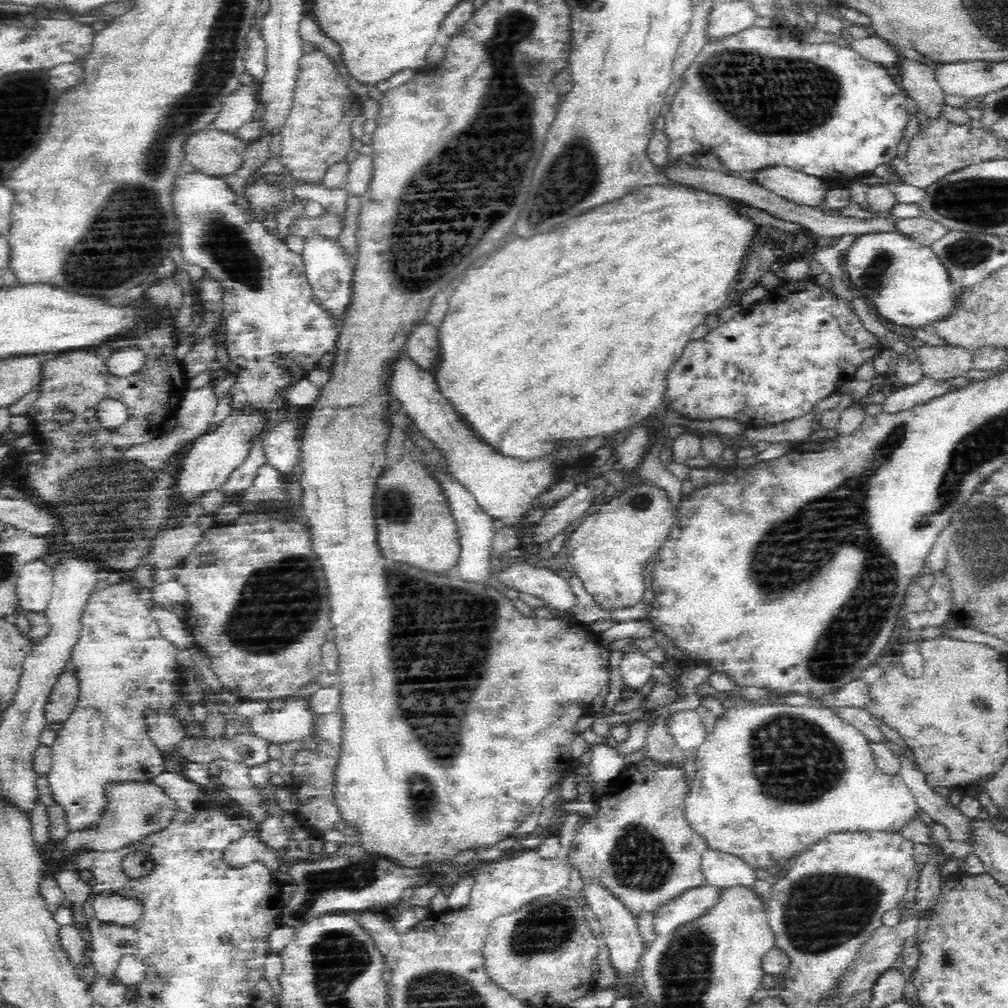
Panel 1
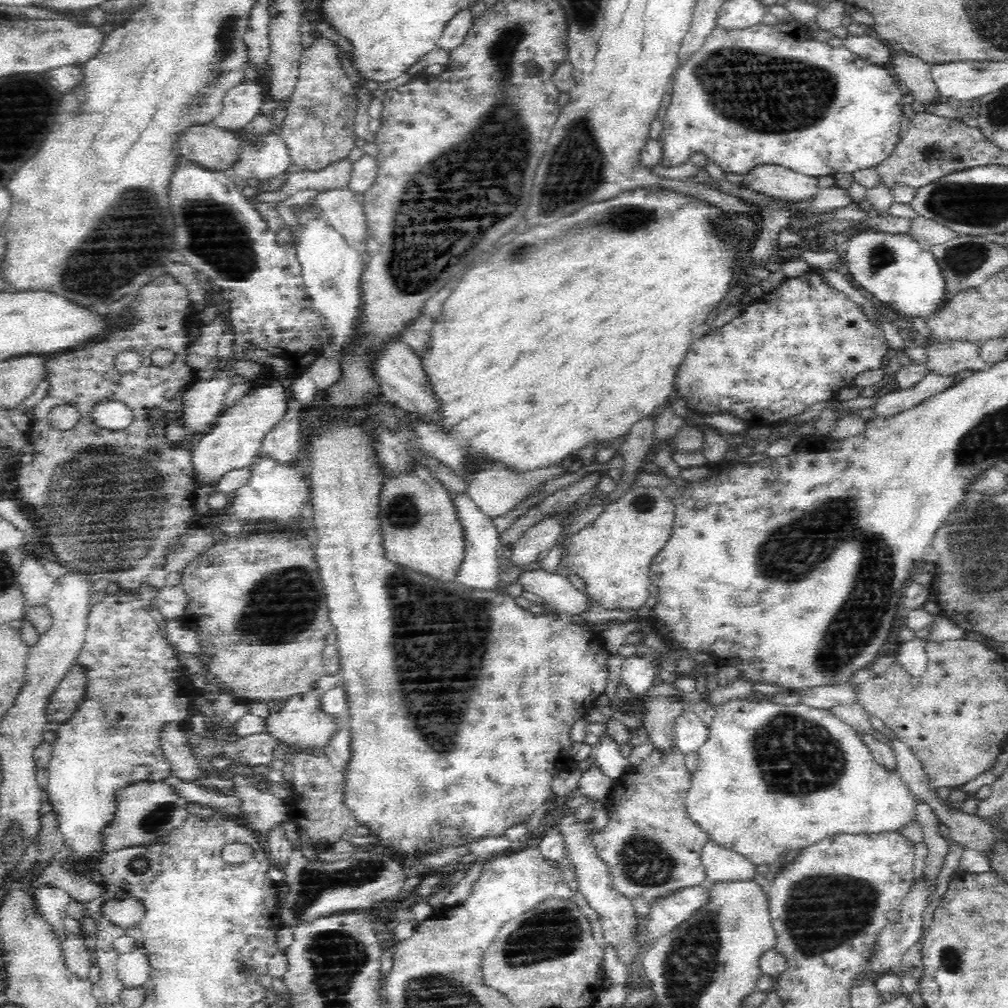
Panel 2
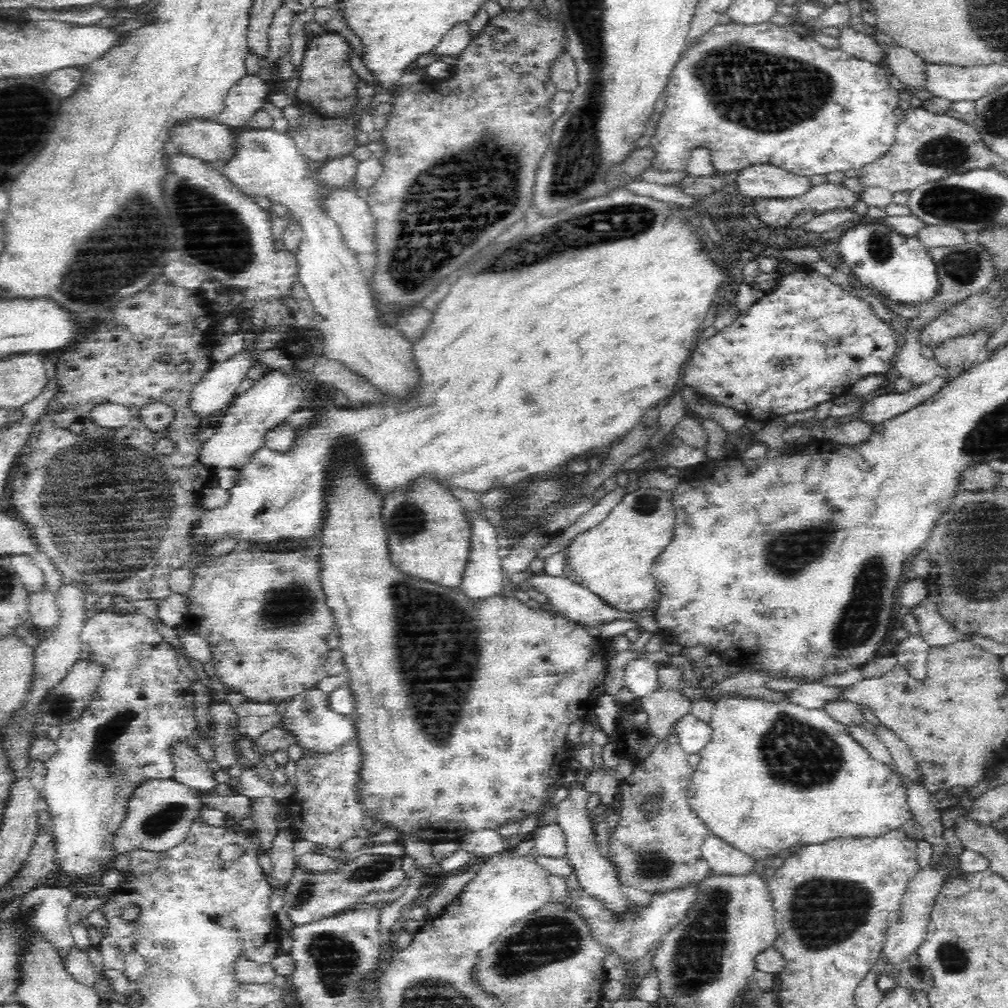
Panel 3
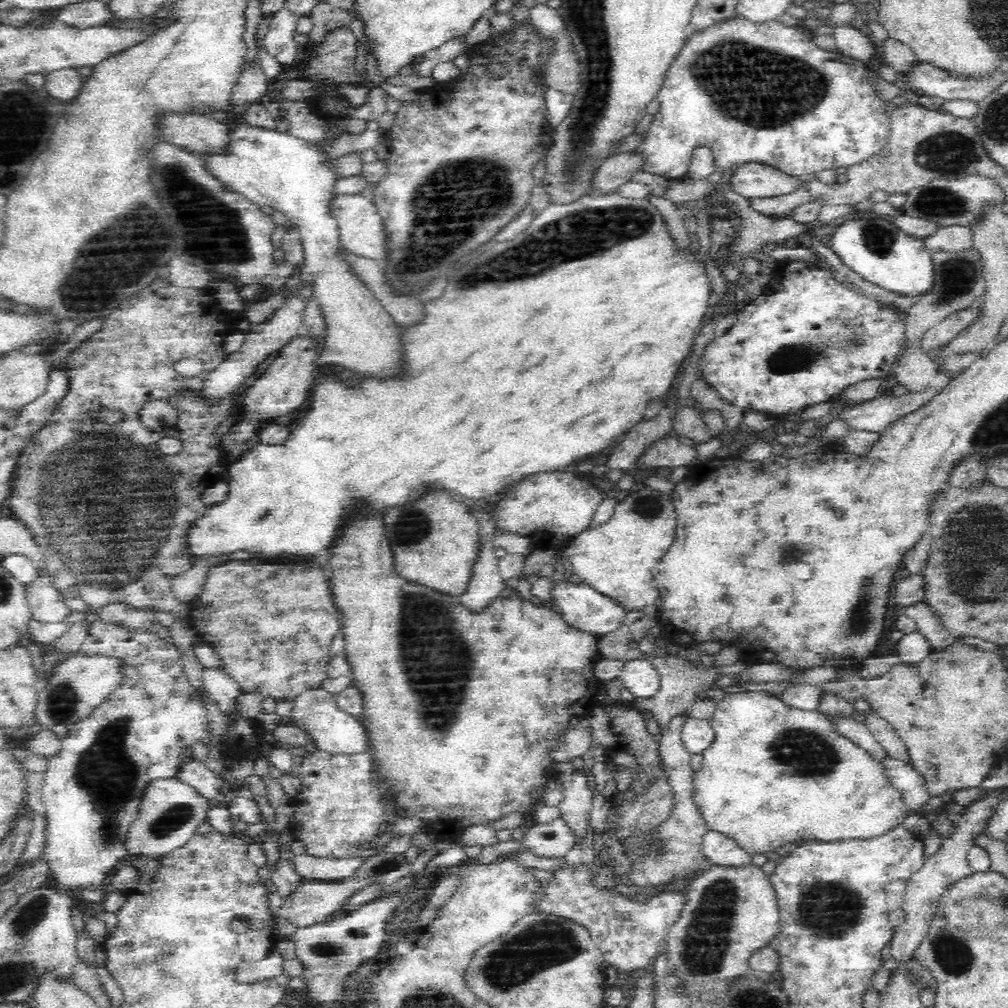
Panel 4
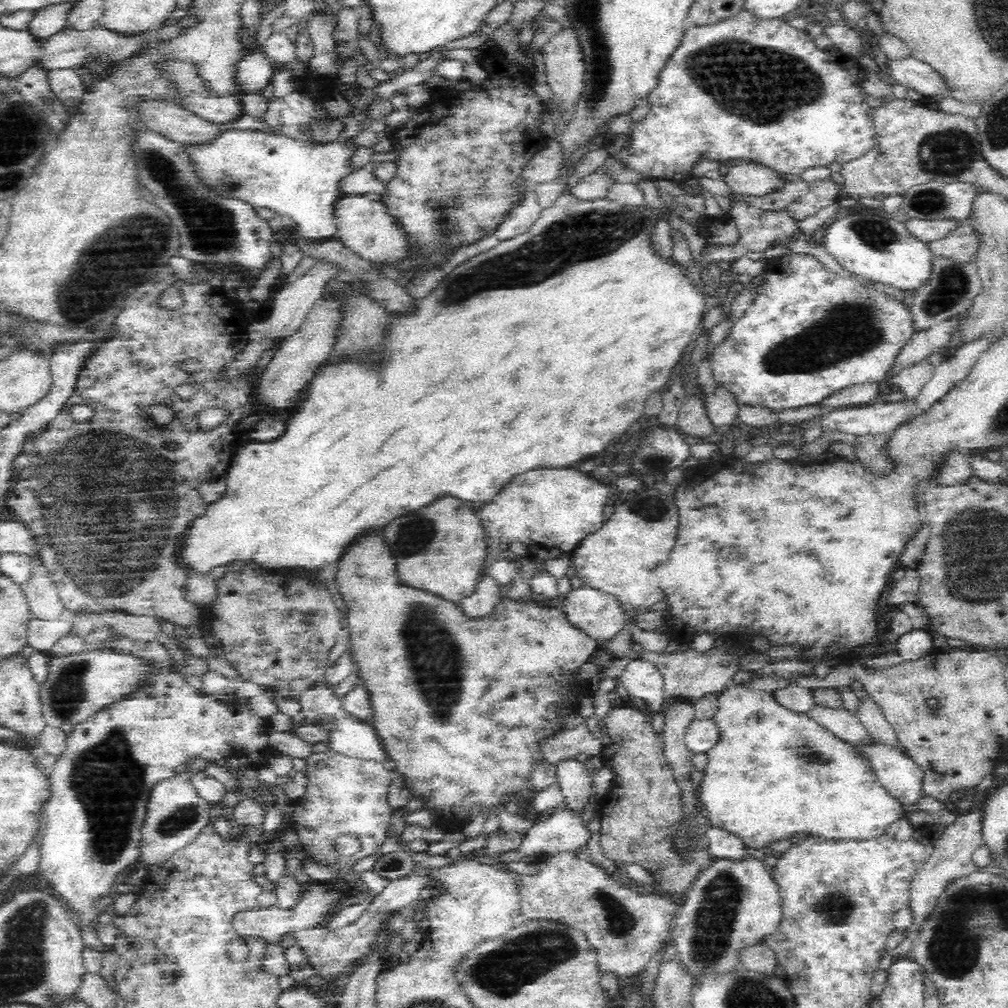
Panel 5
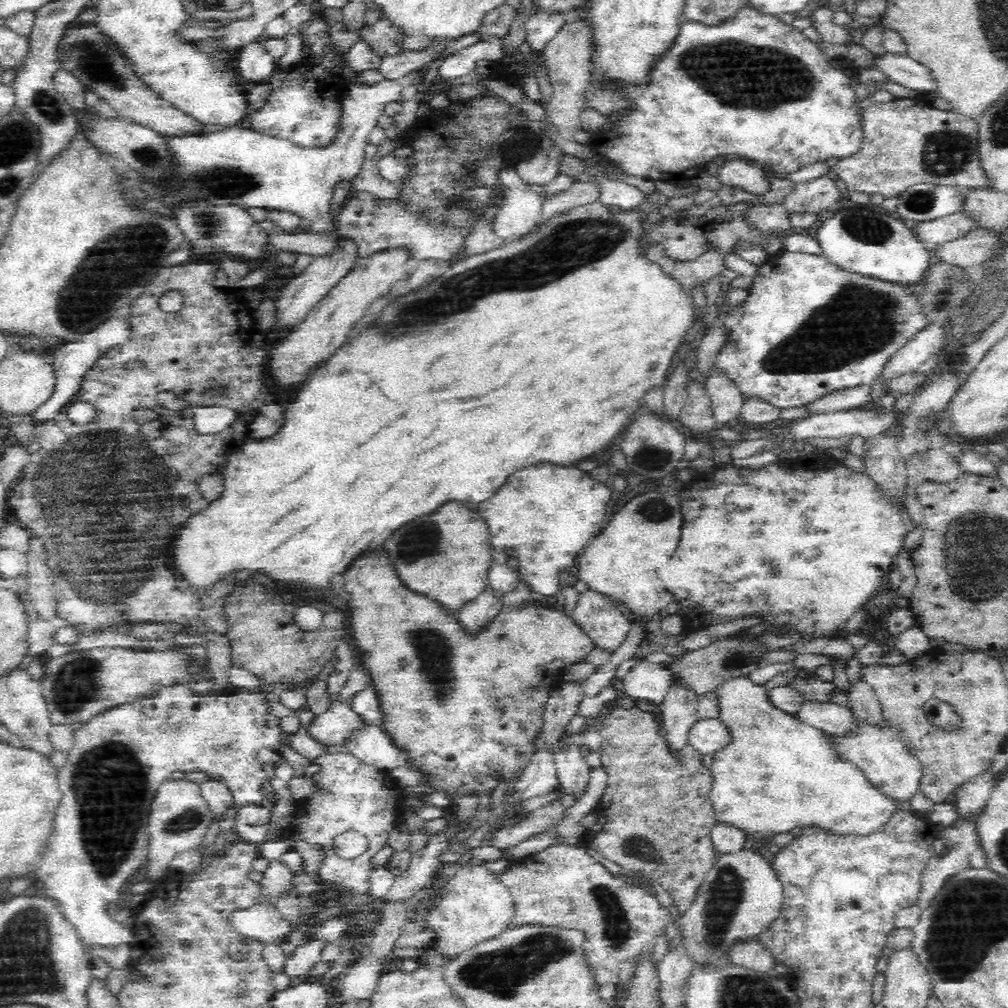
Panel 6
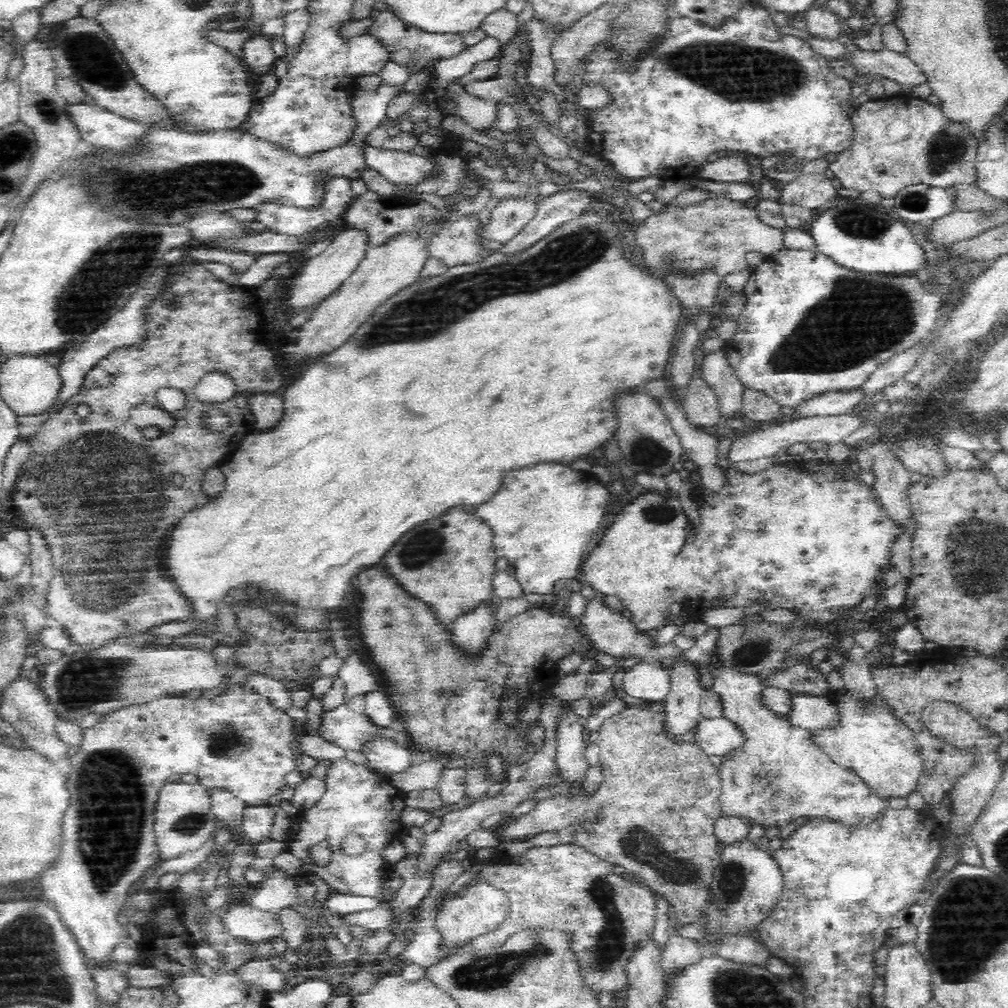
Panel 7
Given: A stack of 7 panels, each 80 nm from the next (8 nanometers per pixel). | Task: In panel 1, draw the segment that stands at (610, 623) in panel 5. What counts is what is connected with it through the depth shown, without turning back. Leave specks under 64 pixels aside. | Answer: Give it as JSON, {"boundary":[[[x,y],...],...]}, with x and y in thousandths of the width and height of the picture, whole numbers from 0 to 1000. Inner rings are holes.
{"boundary":[[[527,557],[524,560],[504,560],[492,565],[486,573],[488,579],[496,585],[508,583],[532,591],[548,604],[566,607],[572,599],[572,592],[563,575]]]}

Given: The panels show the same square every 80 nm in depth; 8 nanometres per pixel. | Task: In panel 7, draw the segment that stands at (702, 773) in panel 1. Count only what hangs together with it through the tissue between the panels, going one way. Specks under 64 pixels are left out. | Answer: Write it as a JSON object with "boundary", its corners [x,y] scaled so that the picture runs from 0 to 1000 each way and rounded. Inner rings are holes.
{"boundary":[[[704,622],[700,628],[691,633],[689,640],[685,645],[681,645],[681,647],[677,646],[675,651],[671,651],[668,654],[658,654],[655,656],[655,659],[662,665],[665,665],[672,655],[685,656],[685,658],[693,657],[693,659],[697,659],[697,661],[703,661],[706,668],[708,668],[708,679],[706,679],[705,683],[708,684],[714,691],[716,697],[716,711],[720,711],[720,714],[726,714],[728,721],[732,721],[732,725],[736,727],[737,735],[729,743],[720,747],[718,749],[718,754],[716,754],[716,758],[711,760],[711,765],[715,774],[715,783],[712,789],[715,810],[733,812],[734,813],[740,814],[744,819],[754,819],[754,821],[758,821],[758,823],[764,823],[764,821],[774,821],[774,823],[776,823],[776,821],[780,821],[782,817],[786,817],[788,813],[794,817],[799,813],[807,813],[808,812],[812,812],[815,814],[828,815],[839,821],[845,821],[845,819],[858,819],[858,821],[861,821],[861,819],[866,819],[869,815],[873,815],[873,813],[875,813],[875,808],[878,808],[879,804],[883,803],[881,793],[867,787],[867,785],[859,778],[859,775],[856,775],[847,763],[839,762],[838,760],[828,757],[827,753],[823,752],[823,749],[819,747],[813,739],[808,736],[809,728],[806,724],[799,721],[788,720],[783,716],[783,713],[780,712],[779,709],[773,709],[768,705],[768,703],[760,701],[760,699],[758,699],[758,693],[756,693],[756,687],[758,687],[760,681],[755,676],[754,672],[748,669],[734,669],[733,667],[728,667],[726,665],[707,667],[707,665],[710,664],[706,664],[706,656],[704,656],[704,653],[706,653],[706,649],[708,649],[708,645],[710,645],[709,637],[712,631],[714,631],[714,624]]]}

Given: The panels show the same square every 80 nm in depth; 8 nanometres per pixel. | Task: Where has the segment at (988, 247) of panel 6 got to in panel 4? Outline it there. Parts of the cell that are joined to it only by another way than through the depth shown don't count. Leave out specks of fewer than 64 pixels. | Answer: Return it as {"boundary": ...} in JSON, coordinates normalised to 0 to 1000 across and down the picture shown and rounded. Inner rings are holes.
{"boundary":[[[946,223],[931,225],[927,231],[918,234],[916,240],[925,251],[931,248],[952,250],[965,245],[964,235],[964,223]]]}

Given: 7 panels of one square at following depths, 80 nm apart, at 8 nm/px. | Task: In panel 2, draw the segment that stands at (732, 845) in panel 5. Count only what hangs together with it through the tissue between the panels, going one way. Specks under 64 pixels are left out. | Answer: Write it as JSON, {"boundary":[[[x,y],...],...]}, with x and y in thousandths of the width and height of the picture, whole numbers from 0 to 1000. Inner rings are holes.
{"boundary":[[[706,834],[698,839],[695,847],[701,877],[726,877],[744,875],[751,862],[735,847],[716,841]]]}

